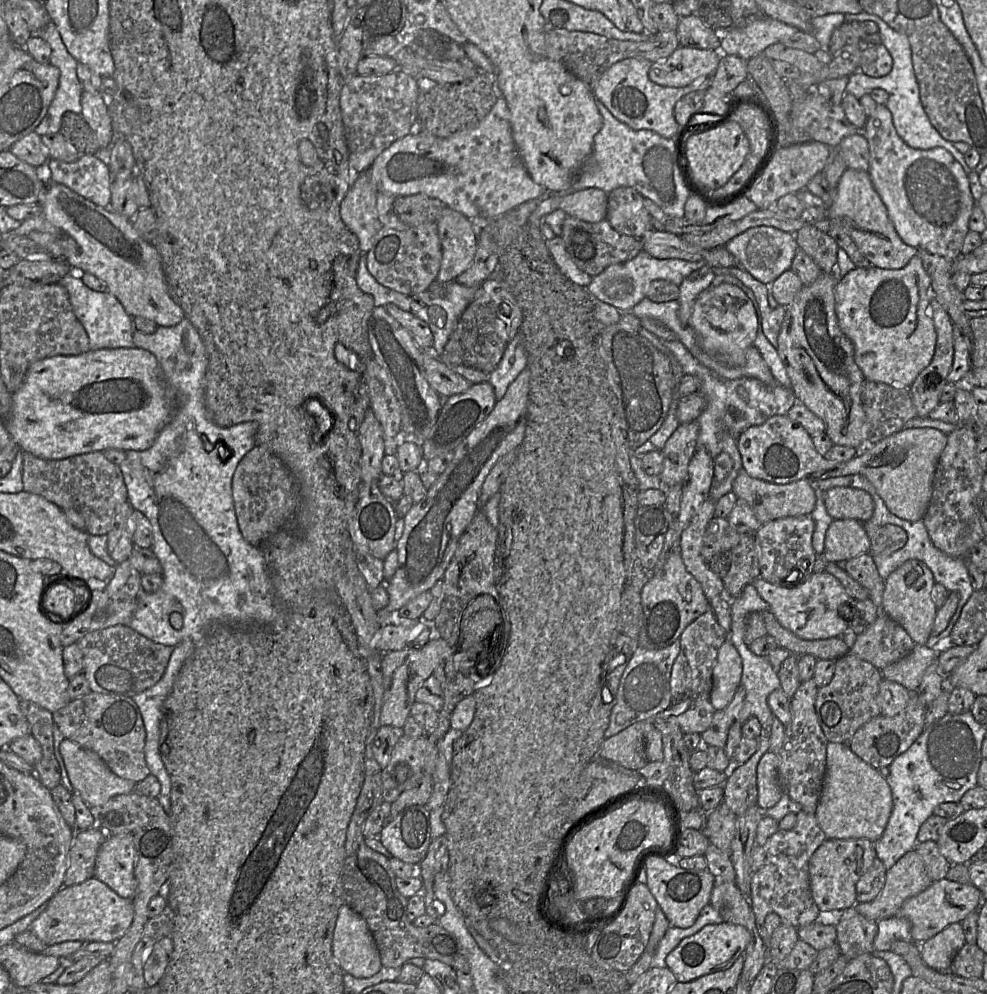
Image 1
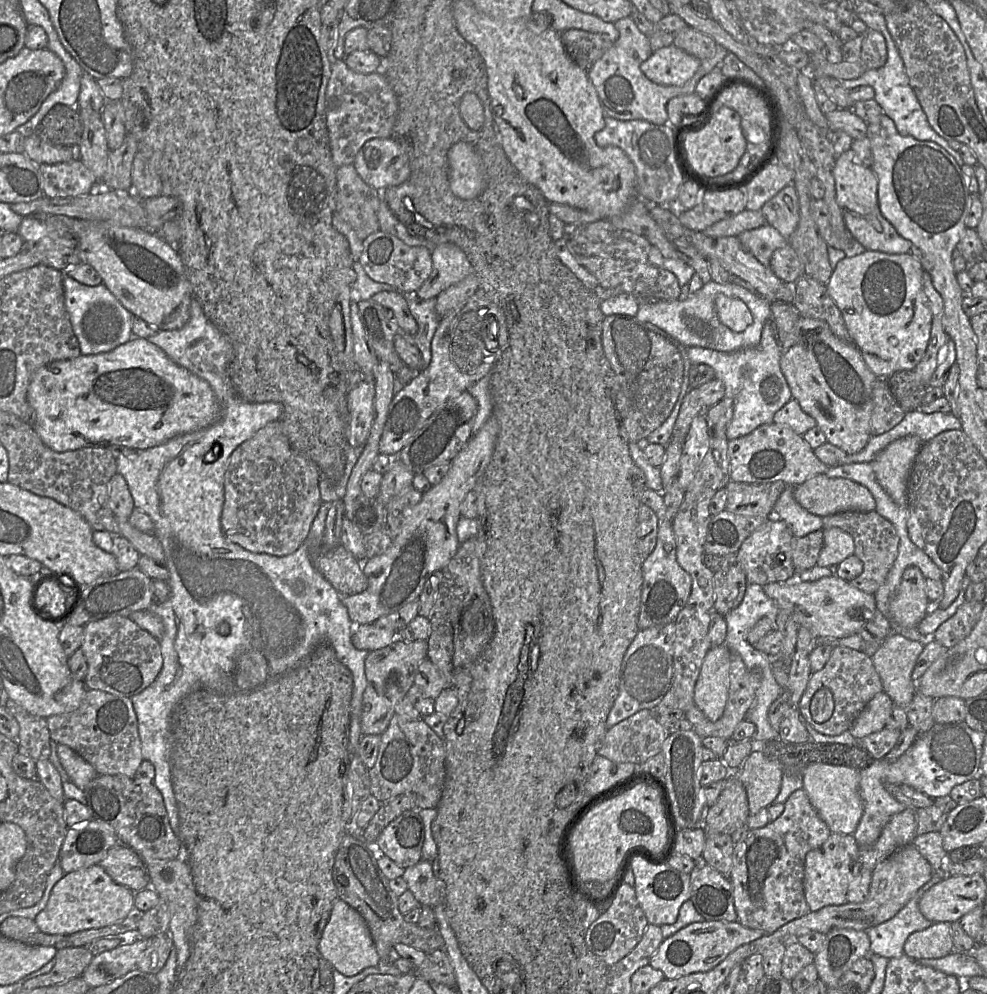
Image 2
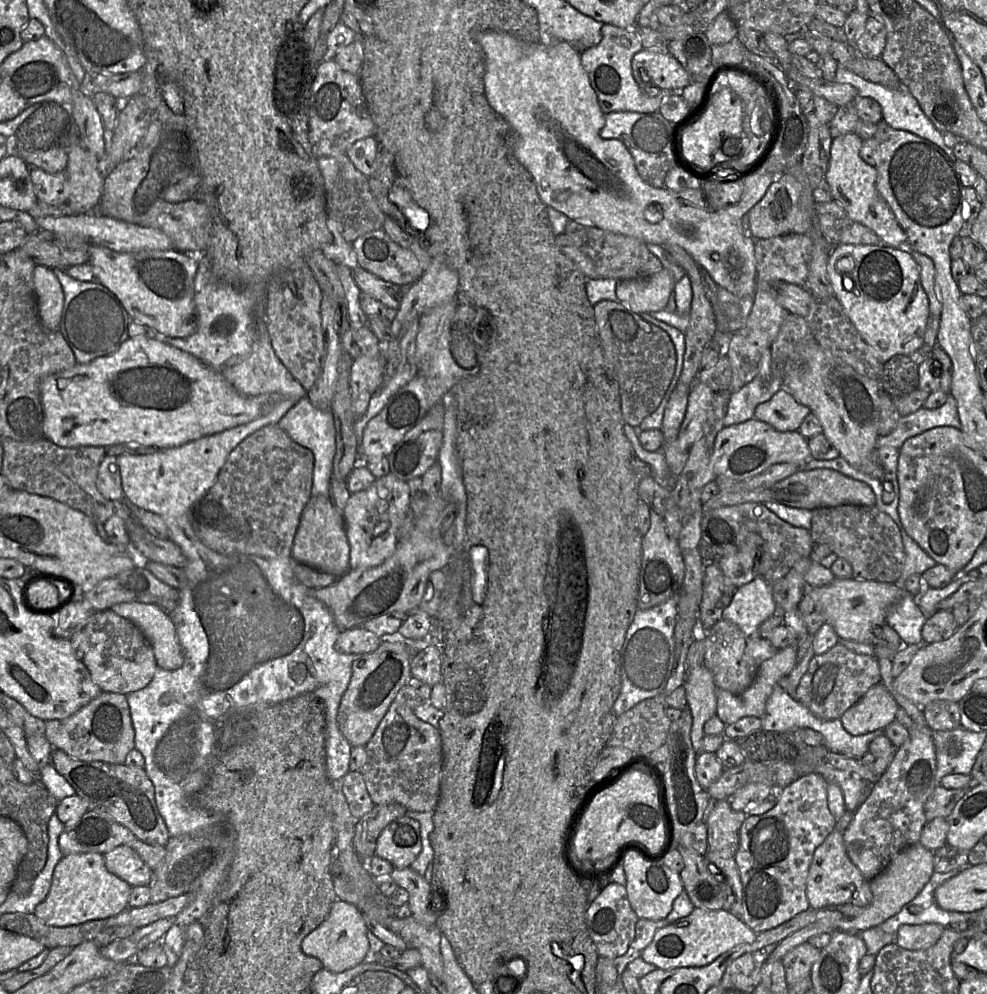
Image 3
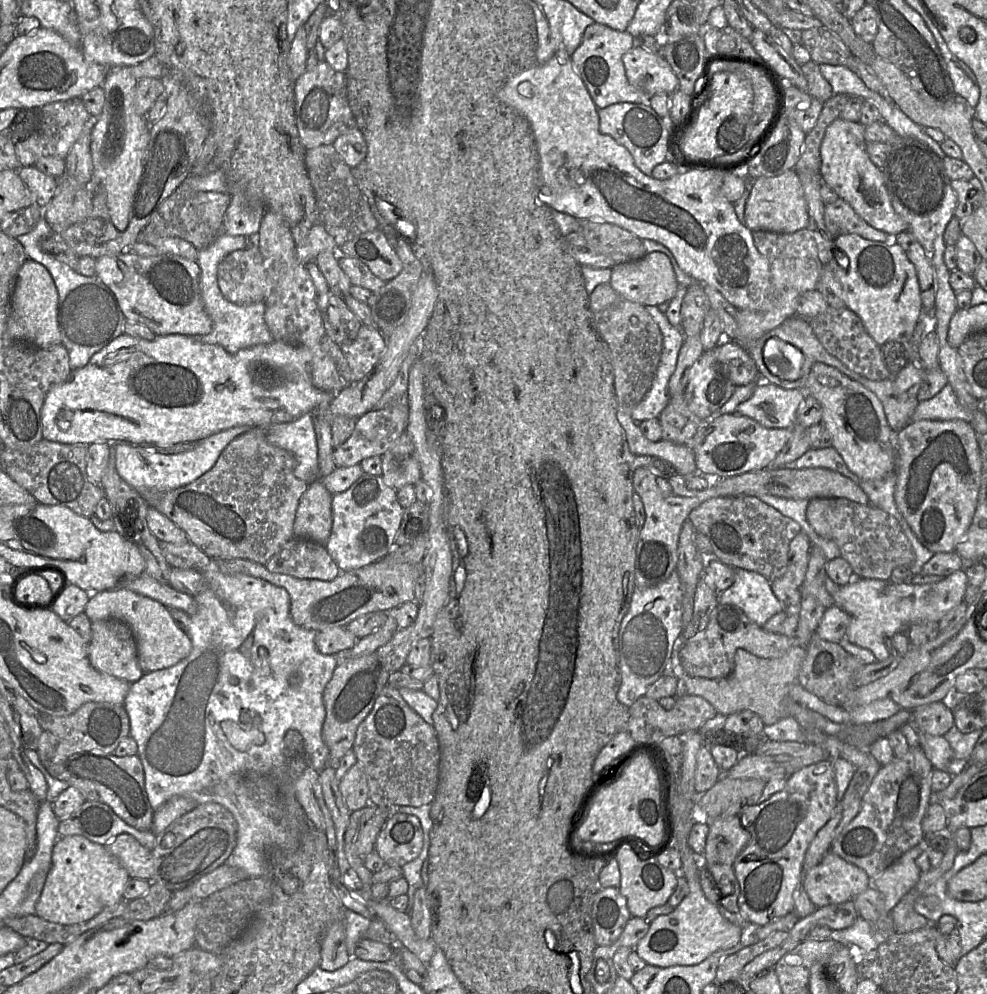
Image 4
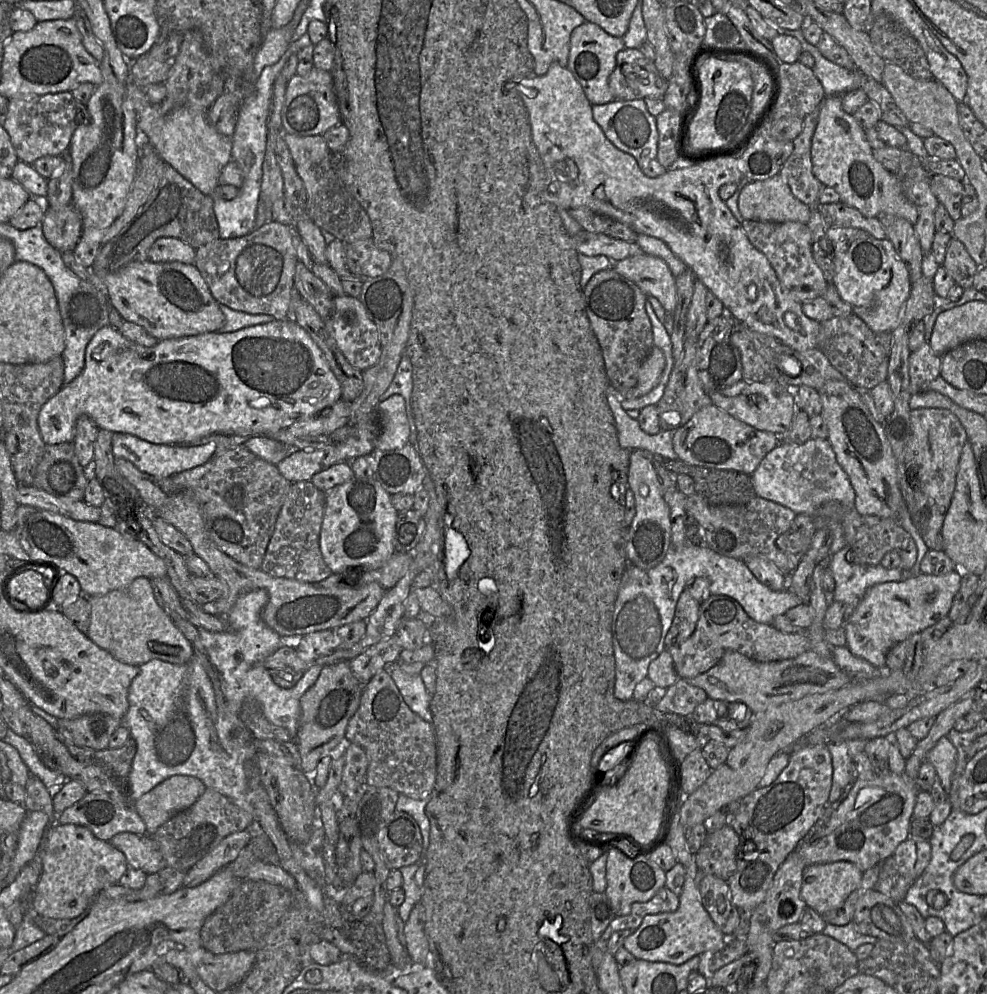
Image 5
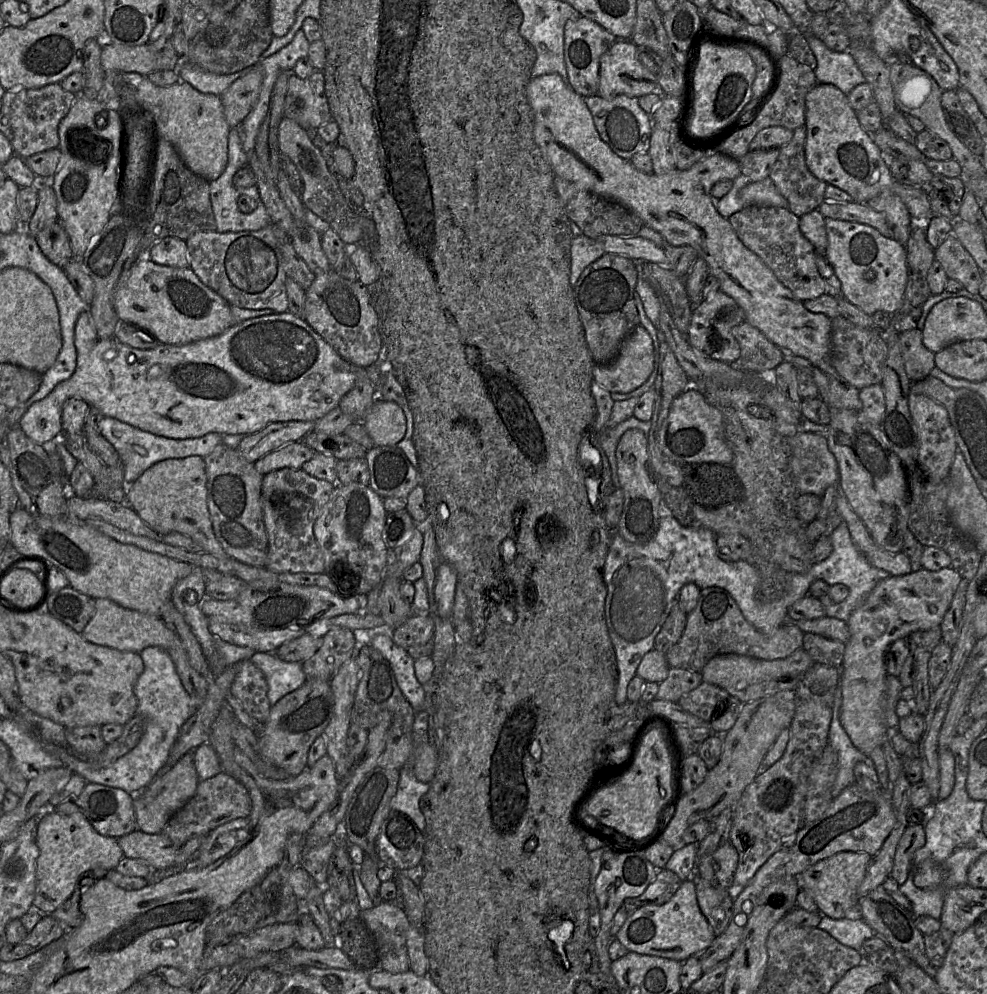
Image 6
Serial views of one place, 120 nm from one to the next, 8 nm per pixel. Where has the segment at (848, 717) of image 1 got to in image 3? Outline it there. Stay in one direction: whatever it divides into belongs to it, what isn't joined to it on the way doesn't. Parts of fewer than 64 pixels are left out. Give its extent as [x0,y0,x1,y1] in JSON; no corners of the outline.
[795,643,881,719]

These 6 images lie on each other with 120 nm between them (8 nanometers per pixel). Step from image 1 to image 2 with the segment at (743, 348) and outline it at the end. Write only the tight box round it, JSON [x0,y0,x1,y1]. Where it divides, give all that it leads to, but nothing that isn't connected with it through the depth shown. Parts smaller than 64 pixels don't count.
[715,294,753,332]

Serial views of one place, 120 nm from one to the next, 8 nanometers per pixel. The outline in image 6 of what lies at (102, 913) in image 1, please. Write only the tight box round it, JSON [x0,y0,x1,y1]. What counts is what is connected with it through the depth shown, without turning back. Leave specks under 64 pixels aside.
[33,809,125,914]

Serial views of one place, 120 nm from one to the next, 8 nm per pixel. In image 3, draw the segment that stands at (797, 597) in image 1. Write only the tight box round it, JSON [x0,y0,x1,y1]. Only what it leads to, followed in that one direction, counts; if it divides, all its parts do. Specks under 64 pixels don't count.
[806,578,906,645]

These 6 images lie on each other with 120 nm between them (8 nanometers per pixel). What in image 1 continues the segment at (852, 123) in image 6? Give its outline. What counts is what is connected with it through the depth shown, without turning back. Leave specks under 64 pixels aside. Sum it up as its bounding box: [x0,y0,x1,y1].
[826,168,917,269]

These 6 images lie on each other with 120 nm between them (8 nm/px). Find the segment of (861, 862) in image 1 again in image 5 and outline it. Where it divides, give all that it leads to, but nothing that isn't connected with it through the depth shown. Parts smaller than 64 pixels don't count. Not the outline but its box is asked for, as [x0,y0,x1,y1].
[801,861,863,914]

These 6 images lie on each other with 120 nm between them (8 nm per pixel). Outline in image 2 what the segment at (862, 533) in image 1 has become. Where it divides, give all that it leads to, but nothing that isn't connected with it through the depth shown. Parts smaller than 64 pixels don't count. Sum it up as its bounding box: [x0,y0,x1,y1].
[816,527,855,567]

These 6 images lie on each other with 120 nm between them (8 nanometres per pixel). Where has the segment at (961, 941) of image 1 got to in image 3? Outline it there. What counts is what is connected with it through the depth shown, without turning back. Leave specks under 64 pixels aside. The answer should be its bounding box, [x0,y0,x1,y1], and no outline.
[896,924,945,950]

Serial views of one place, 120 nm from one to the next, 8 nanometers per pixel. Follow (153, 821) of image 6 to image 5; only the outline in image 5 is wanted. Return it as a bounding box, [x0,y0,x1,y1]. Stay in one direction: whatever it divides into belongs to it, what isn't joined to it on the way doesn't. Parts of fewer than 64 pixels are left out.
[134,775,206,835]

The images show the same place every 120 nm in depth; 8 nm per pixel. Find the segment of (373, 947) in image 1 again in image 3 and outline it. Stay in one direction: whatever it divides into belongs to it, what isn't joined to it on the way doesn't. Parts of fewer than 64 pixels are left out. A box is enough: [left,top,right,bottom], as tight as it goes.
[301,899,369,973]

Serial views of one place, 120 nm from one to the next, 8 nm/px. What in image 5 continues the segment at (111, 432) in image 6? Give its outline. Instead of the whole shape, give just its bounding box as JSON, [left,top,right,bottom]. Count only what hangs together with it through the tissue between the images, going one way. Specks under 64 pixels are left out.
[112,433,216,478]

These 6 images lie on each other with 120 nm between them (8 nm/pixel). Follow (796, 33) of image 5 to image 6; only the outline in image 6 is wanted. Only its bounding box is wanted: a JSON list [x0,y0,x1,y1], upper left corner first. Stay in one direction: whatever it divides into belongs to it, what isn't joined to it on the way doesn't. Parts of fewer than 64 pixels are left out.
[804,34,866,95]

